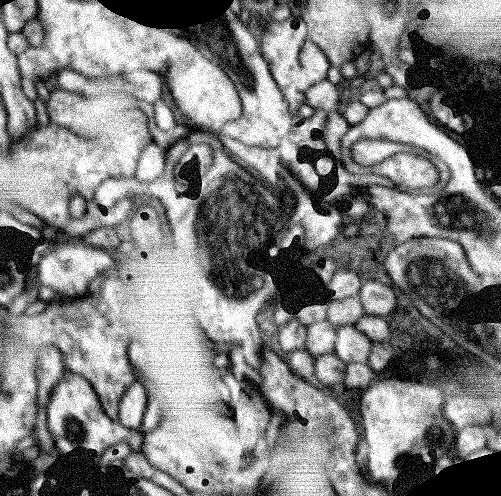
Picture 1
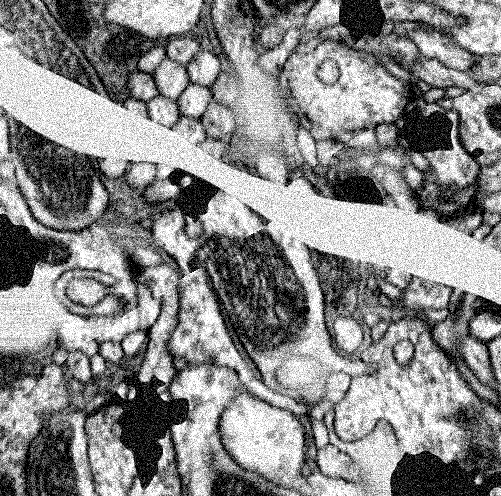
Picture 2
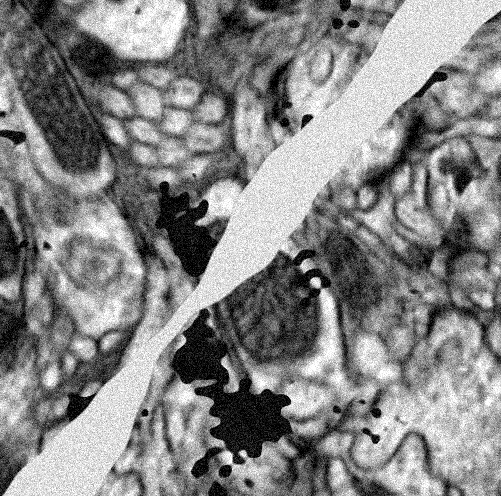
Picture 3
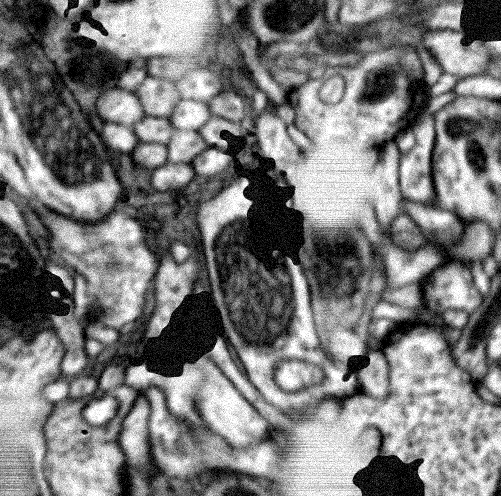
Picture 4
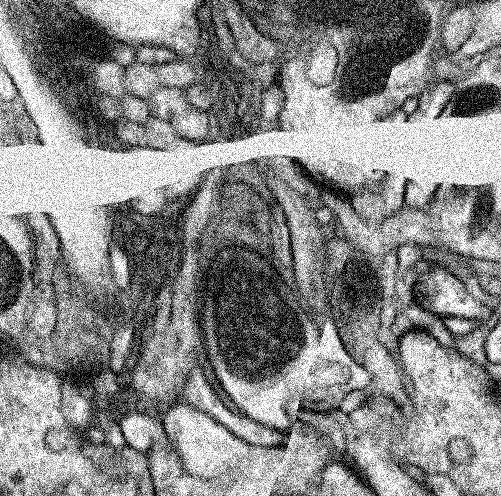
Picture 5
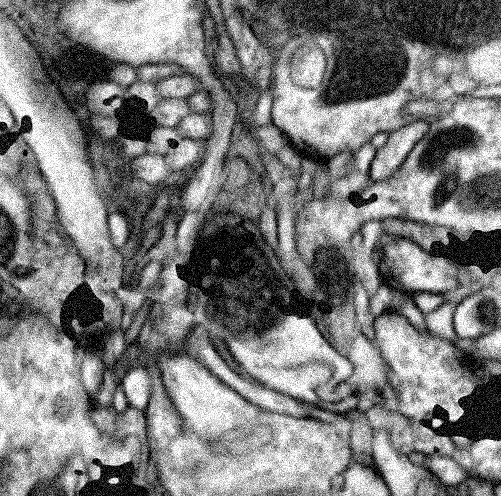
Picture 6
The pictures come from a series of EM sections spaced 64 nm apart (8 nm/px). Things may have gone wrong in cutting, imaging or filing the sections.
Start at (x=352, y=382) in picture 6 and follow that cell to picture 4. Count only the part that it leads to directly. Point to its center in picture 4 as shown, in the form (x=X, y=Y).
(x=348, y=349)

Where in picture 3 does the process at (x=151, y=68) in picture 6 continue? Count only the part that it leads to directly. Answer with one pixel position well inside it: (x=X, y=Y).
(x=159, y=76)

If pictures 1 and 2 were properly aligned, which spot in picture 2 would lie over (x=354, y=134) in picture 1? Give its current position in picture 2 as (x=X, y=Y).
(x=147, y=315)

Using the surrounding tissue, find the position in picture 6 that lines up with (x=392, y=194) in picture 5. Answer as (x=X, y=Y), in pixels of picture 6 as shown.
(x=356, y=174)

